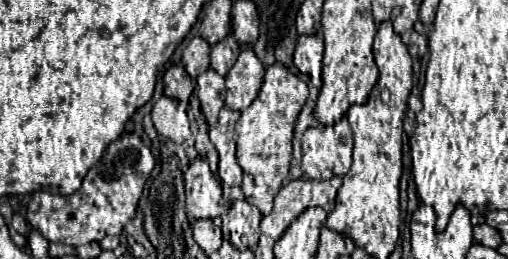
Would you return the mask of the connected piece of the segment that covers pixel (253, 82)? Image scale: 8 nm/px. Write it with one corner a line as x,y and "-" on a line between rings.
242,49
226,75
226,107
244,111
258,95
264,79
264,65
252,49

